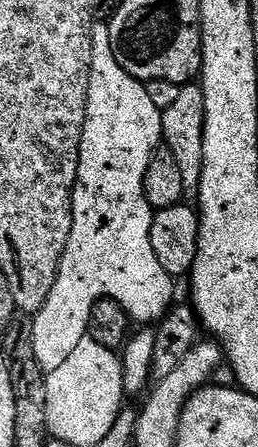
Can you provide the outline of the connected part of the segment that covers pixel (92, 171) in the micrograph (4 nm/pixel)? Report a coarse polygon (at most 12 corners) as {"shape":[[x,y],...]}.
{"shape":[[92,25],[72,229],[34,358],[58,370],[117,300],[152,326],[177,281],[150,246],[163,111]]}

